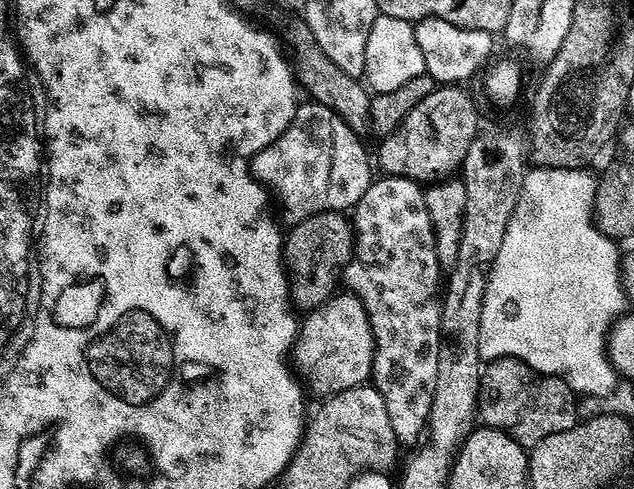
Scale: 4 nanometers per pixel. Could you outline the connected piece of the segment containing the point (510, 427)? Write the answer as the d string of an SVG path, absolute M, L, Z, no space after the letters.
M519 360L489 361L478 382L477 415L481 423L508 434L523 446L533 446L550 434L558 434L578 424L577 402L575 392L559 376L544 376Z

